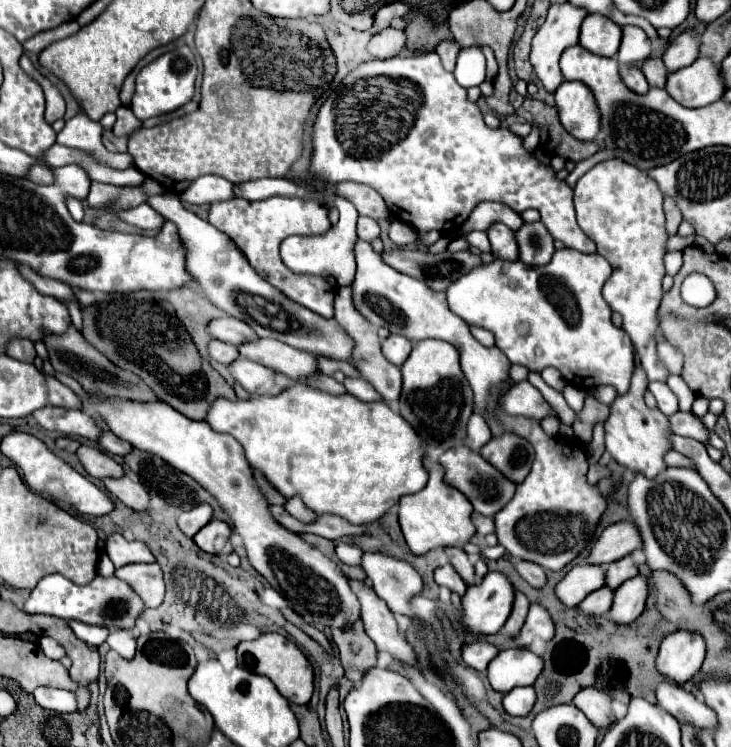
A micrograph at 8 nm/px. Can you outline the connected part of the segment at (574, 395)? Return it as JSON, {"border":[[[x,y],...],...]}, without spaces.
{"border":[[[567,384],[567,386],[563,388],[563,394],[565,394],[565,400],[569,402],[569,406],[571,406],[573,410],[581,410],[581,408],[583,408],[585,392],[583,392],[581,388],[575,388],[575,386]]]}

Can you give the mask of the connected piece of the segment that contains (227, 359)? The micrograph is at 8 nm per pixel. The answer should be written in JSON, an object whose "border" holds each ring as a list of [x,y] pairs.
{"border":[[[211,340],[207,344],[207,350],[209,350],[209,356],[221,364],[231,364],[235,358],[239,358],[239,352],[237,352],[237,346],[233,344],[225,344],[221,340]]]}

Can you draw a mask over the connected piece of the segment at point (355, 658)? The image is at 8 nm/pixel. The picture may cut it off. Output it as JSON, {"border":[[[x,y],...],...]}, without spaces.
{"border":[[[357,622],[353,630],[333,630],[333,642],[339,648],[345,676],[351,682],[361,682],[365,672],[377,666],[377,648],[361,622]]]}

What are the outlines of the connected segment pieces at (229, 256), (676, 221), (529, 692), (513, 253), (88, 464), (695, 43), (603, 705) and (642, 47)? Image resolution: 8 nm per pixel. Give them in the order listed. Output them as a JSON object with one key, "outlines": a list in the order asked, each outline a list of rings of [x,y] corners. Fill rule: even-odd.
{"outlines":[[[[167,192],[151,196],[149,206],[153,206],[163,218],[169,218],[177,224],[181,242],[187,250],[187,272],[203,290],[205,298],[209,298],[209,302],[213,302],[217,308],[225,310],[233,318],[249,324],[253,332],[261,338],[275,338],[299,350],[329,356],[335,360],[351,358],[355,342],[333,318],[325,320],[323,316],[289,300],[277,288],[265,282],[255,270],[251,270],[247,258],[243,258],[243,252],[237,248],[237,244],[227,234],[211,226],[207,220],[199,218],[191,210],[185,210],[179,196]]],[[[665,196],[665,214],[667,214],[667,232],[669,232],[669,236],[673,236],[681,224],[681,220],[683,220],[683,214],[677,208],[675,200],[669,196]]],[[[519,686],[515,690],[509,690],[503,698],[503,708],[511,716],[525,716],[537,700],[533,686]]],[[[493,224],[489,230],[491,252],[501,260],[519,260],[519,246],[515,240],[515,232],[505,224]]],[[[81,446],[77,450],[77,458],[81,460],[81,464],[85,466],[85,470],[93,476],[93,478],[121,478],[125,476],[121,464],[117,464],[111,456],[107,456],[105,452],[91,448],[91,446]]],[[[695,30],[681,32],[663,54],[663,62],[669,72],[675,72],[687,64],[693,64],[699,58],[699,34]]],[[[595,686],[583,688],[573,704],[587,716],[591,722],[595,722],[597,728],[607,728],[613,724],[613,712],[611,712],[611,696]]],[[[625,26],[617,60],[623,64],[633,64],[647,60],[649,56],[651,56],[651,40],[647,38],[647,34],[637,26]]]]}

